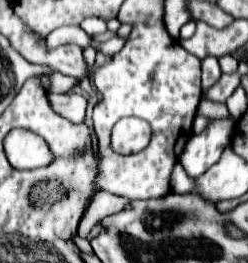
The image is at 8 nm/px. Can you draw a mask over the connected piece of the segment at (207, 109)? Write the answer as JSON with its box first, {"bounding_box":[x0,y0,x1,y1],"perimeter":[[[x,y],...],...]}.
{"bounding_box":[197,100,229,120],"perimeter":[[[203,100],[197,108],[197,114],[201,116],[207,116],[207,118],[217,118],[217,120],[223,120],[225,116],[229,116],[229,110],[225,104],[221,102],[211,102],[211,100]]]}

